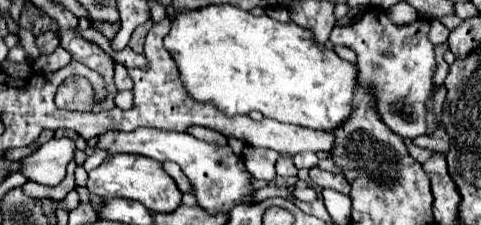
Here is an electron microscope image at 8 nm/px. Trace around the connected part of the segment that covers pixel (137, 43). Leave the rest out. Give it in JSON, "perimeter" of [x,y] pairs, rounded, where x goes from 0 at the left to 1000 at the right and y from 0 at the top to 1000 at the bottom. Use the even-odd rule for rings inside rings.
{"perimeter":[[[304,93],[304,102],[295,102],[291,120],[279,129],[279,147],[274,147],[274,218],[283,236],[299,236],[299,164],[312,138],[312,120],[316,120],[316,93]]]}

